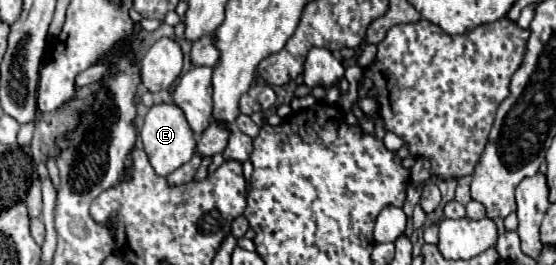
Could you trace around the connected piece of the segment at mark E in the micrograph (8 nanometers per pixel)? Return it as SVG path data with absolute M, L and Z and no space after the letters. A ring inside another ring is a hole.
M157 104L157 106L149 108L143 130L141 130L141 142L143 142L143 150L149 156L153 170L159 176L169 176L173 170L177 170L185 162L189 162L195 152L193 130L189 128L181 108L177 108L175 104Z

